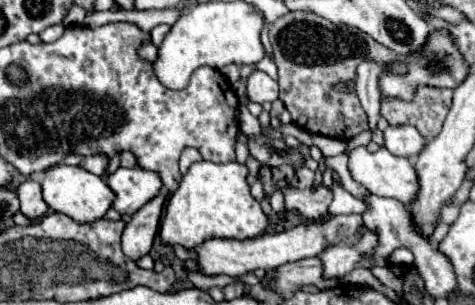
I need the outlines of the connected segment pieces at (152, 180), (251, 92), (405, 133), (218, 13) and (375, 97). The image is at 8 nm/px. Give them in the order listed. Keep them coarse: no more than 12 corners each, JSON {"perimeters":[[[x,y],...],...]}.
{"perimeters":[[[120,167],[106,185],[112,207],[132,215],[158,195],[162,181],[140,167]],[[254,69],[246,79],[248,97],[256,103],[272,103],[278,83]],[[390,125],[386,149],[398,157],[416,157],[424,137],[412,125]],[[246,1],[182,13],[156,77],[184,89],[194,69],[256,65],[264,19]],[[380,63],[358,65],[356,93],[366,113],[380,113]]]}

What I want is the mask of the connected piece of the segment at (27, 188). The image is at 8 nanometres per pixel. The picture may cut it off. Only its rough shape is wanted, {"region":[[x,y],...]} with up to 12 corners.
{"region":[[40,183],[18,185],[20,213],[36,221],[46,215]]}

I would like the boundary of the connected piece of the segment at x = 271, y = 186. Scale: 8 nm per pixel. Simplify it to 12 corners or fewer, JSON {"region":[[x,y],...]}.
{"region":[[266,165],[260,167],[260,181],[264,193],[270,195],[276,191],[272,171]]}

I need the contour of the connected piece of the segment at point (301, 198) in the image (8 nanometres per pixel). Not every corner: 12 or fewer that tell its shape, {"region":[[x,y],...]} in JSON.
{"region":[[326,185],[282,189],[286,209],[304,221],[330,217]]}

